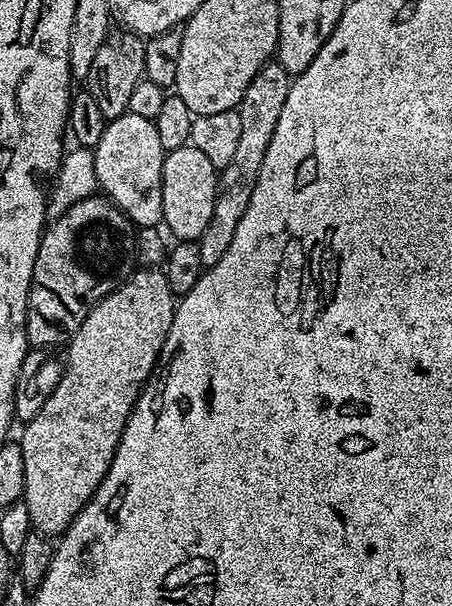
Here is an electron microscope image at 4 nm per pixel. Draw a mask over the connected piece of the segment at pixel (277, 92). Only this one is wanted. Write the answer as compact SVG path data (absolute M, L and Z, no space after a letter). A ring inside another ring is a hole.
M269 61L256 74L254 81L246 85L246 93L239 105L242 117L242 133L238 136L238 145L234 148L234 161L226 165L218 175L216 200L214 201L214 217L210 217L210 225L198 240L202 261L211 265L226 253L230 240L234 238L234 229L238 229L238 221L242 221L242 213L250 205L250 193L254 193L254 185L258 181L258 173L262 169L262 157L266 157L266 149L270 149L270 137L274 137L274 128L278 125L278 116L282 114L282 105L286 105L286 93L290 86L290 77L286 69L275 61Z

